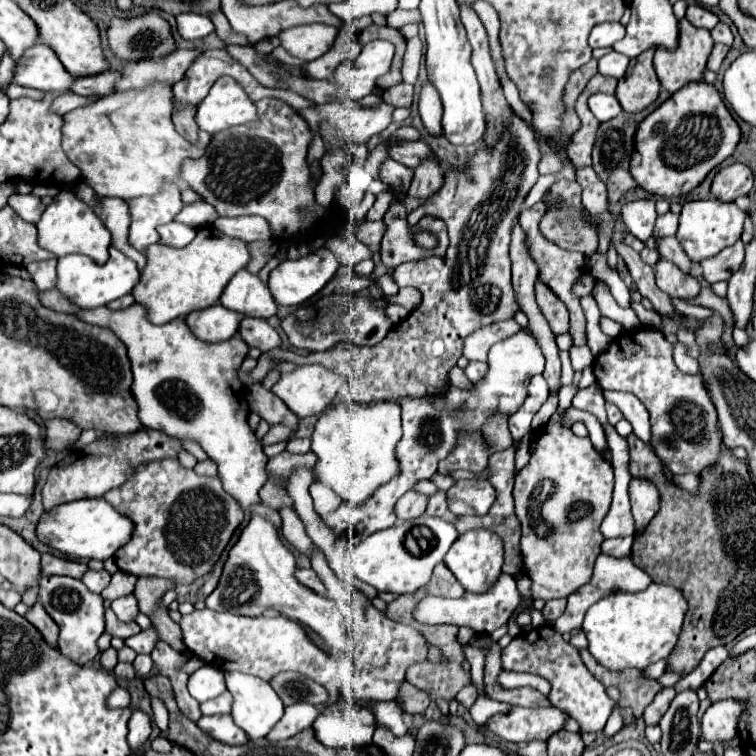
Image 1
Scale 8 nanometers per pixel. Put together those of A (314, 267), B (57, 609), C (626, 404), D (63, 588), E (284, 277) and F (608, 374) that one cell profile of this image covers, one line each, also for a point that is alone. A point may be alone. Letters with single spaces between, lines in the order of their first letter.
A E
B D
C
F

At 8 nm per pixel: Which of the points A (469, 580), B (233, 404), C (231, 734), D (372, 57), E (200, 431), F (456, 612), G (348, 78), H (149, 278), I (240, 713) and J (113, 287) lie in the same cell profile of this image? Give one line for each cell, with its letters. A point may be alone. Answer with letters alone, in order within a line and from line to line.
A
B E
C
D G
F
H
I
J

